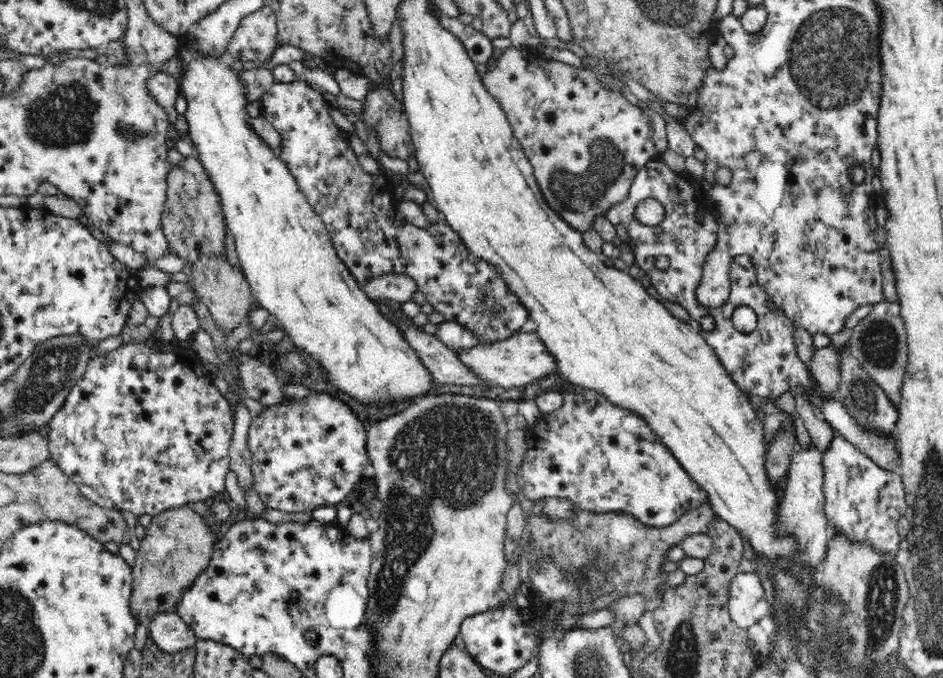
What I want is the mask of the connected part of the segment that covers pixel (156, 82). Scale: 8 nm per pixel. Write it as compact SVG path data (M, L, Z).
M157 71L157 73L147 81L147 89L152 98L156 100L156 103L159 103L160 107L165 108L170 121L175 123L179 115L174 108L175 102L179 94L181 94L179 81L174 79L172 75Z

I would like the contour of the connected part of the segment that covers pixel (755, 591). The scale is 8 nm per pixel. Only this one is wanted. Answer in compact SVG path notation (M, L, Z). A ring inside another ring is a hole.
M738 574L729 586L729 615L738 628L748 629L768 614L768 601L758 574Z

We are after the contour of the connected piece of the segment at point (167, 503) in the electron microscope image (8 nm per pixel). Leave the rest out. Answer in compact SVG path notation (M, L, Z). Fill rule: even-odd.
M131 340L128 344L121 344L115 350L91 358L83 378L72 386L67 400L48 421L49 458L58 465L60 470L66 473L66 476L76 484L88 500L102 508L118 511L128 510L137 517L142 516L142 514L153 516L165 510L182 507L184 504L188 506L194 502L211 500L213 494L225 490L224 476L231 470L229 467L229 449L233 440L232 408L227 398L221 394L211 380L212 377L206 374L202 362L196 358L196 354L192 356L192 352L188 352L188 350L178 350L178 353L175 353L174 350L160 351L150 347L146 341L135 342Z

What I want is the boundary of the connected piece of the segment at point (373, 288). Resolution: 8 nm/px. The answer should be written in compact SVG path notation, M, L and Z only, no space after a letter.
M394 272L370 278L368 282L364 282L363 286L364 293L373 300L388 299L398 303L412 300L412 295L416 290L416 281L412 280L412 277Z

